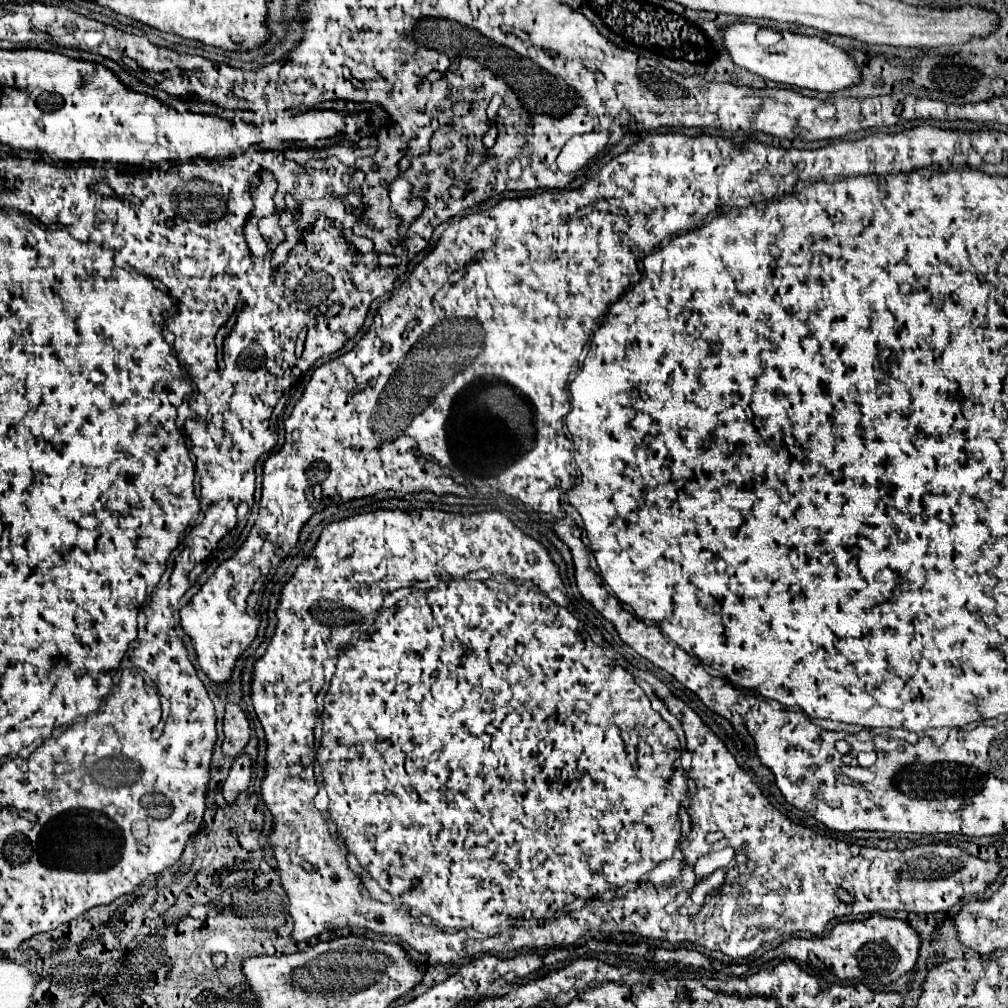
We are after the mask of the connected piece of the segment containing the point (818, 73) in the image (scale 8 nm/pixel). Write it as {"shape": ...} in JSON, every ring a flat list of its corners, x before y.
{"shape":[[732,24,722,32,724,48,732,56,734,64,766,80,818,92,838,92,862,80,862,70,852,58,852,54,818,36,776,32,770,28,758,28,756,24]]}

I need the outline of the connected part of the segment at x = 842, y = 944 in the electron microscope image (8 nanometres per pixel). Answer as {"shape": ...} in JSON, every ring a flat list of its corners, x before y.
{"shape":[[874,914,862,922,840,922,826,938,814,938,810,950,818,960,832,968,840,980,860,978,868,988,880,988,910,972,918,960,920,934,900,918]]}

